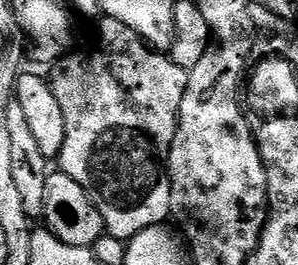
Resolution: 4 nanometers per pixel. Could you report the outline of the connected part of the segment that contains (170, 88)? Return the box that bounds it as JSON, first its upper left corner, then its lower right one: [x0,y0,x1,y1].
[48,17,188,241]

